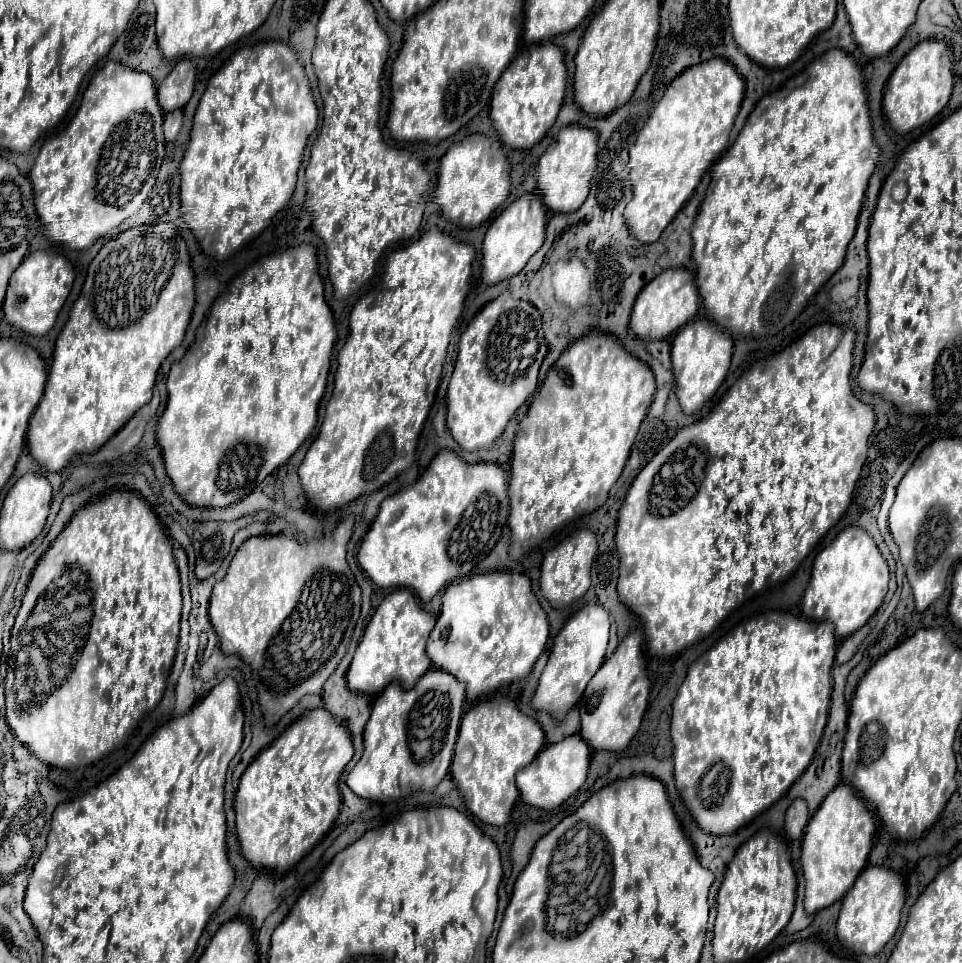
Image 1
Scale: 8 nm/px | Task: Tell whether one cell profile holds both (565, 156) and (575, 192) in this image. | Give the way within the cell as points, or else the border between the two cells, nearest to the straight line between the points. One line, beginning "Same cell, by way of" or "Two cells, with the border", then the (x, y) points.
Same cell, by way of (562, 176)

